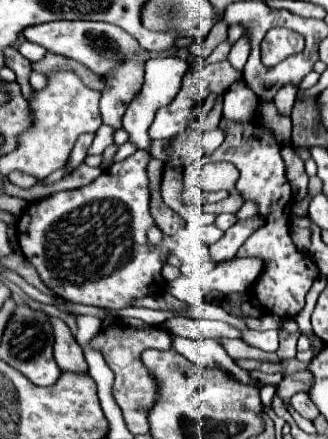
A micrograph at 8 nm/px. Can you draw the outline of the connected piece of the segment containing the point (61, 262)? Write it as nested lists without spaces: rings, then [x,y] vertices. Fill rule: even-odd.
[[[136,151],[126,161],[106,169],[90,185],[52,193],[30,203],[22,213],[16,225],[20,249],[58,297],[84,305],[122,309],[134,299],[164,293],[164,263],[184,261],[186,253],[196,255],[196,265],[212,261],[208,243],[204,241],[186,245],[186,241],[180,243],[166,237],[162,247],[148,243],[146,231],[154,225],[148,211],[148,161],[148,153]],[[166,253],[168,259],[164,259]]]

